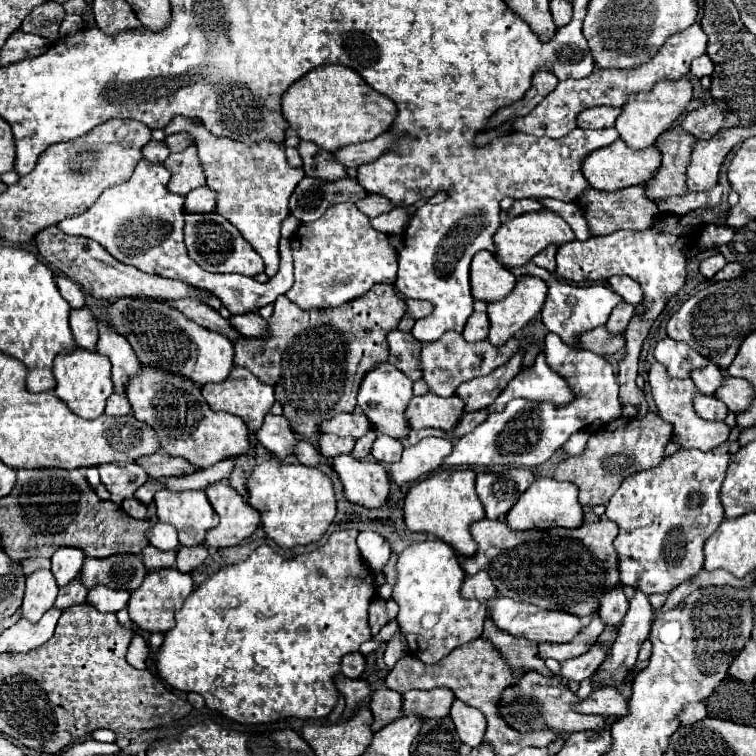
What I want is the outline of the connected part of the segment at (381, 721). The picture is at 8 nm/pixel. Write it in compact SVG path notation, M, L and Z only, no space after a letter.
M376 689L372 691L370 709L374 715L372 731L380 731L384 725L402 717L402 695L392 689Z

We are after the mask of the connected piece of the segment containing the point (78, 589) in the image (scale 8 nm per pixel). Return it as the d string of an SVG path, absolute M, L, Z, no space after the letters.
M76 577L76 581L70 581L70 585L60 587L54 607L58 607L58 609L68 609L70 605L84 603L84 601L86 601L86 595L88 595L88 589L82 585L80 577Z

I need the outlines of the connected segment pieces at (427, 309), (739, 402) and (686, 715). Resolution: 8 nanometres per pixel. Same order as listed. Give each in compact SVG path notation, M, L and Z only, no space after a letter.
M404 299L406 301L406 315L412 319L422 319L432 313L432 305L420 299Z
M724 377L722 389L718 389L718 393L714 393L714 395L718 399L722 399L732 413L738 413L750 405L750 401L754 399L754 389L748 385L746 379Z
M690 703L690 705L686 705L686 709L682 709L682 713L678 717L680 717L682 725L696 723L706 717L706 707L704 707L704 703Z

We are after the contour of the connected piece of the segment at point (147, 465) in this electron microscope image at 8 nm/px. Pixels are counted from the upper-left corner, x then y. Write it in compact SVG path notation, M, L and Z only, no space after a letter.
M154 453L148 457L138 459L138 463L146 469L148 477L158 479L158 477L184 477L196 471L196 467L182 459L182 457L172 457L166 453Z

